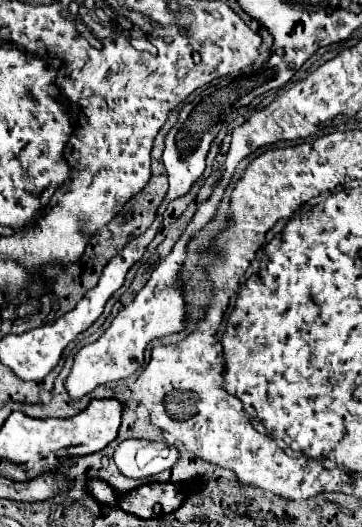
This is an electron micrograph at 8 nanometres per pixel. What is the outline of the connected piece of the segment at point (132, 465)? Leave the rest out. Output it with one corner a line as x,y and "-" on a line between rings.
123,440
117,446
113,458
117,468
125,476
143,478
171,468
177,462
179,452
173,446
167,446
163,442

